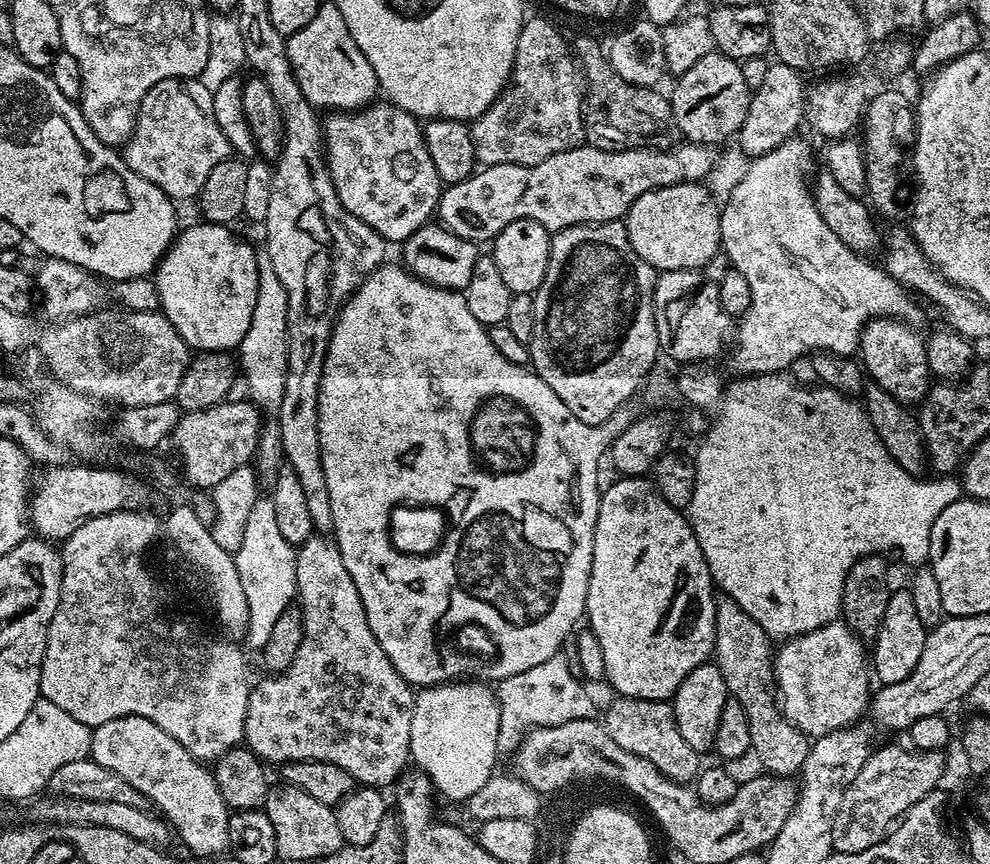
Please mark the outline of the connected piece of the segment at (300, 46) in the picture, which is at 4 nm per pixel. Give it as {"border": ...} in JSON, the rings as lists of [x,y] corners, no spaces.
{"border":[[[331,2],[321,3],[318,14],[314,14],[302,30],[287,37],[287,42],[288,57],[292,69],[296,71],[296,80],[313,108],[360,108],[378,96],[374,70],[366,54],[358,50],[358,42],[354,42],[338,6]]]}

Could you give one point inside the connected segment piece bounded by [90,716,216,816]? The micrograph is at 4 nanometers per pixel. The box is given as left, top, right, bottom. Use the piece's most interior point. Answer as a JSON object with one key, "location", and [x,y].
{"location":[138,750]}

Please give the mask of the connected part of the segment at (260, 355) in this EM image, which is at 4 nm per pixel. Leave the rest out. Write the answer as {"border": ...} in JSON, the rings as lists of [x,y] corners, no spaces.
{"border":[[[266,250],[257,251],[256,261],[258,298],[254,301],[254,318],[250,318],[250,330],[246,330],[246,338],[242,338],[238,349],[238,368],[241,373],[244,371],[247,399],[265,413],[275,413],[282,402],[288,369],[288,295],[282,282],[278,282],[278,274],[274,274],[270,254]]]}

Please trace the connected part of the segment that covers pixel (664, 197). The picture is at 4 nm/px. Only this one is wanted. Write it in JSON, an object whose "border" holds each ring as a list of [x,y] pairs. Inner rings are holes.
{"border":[[[703,183],[675,184],[642,194],[628,207],[626,227],[630,246],[657,273],[687,268],[703,269],[721,251],[721,205],[704,189]]]}

